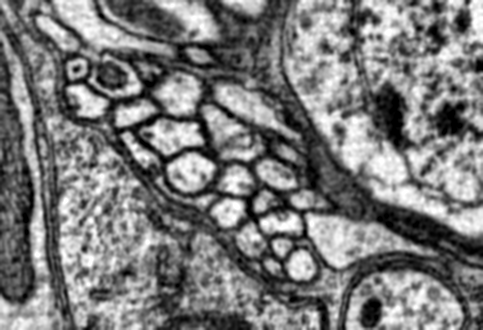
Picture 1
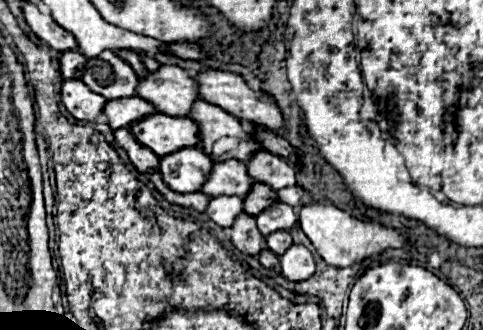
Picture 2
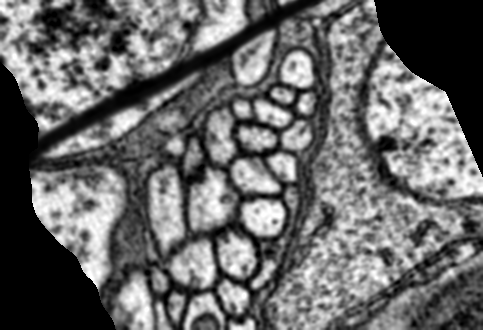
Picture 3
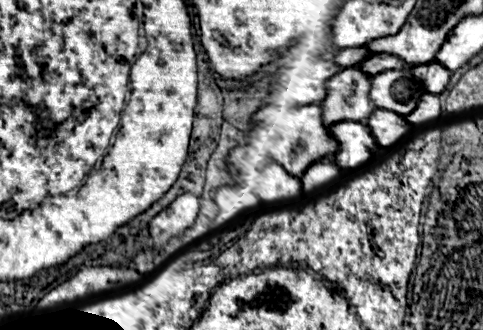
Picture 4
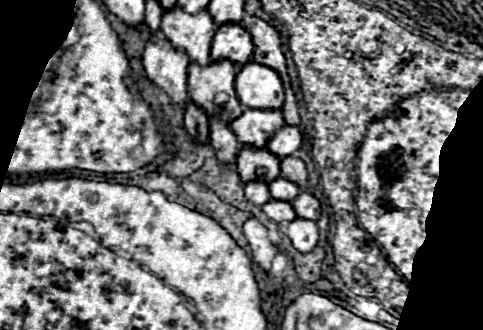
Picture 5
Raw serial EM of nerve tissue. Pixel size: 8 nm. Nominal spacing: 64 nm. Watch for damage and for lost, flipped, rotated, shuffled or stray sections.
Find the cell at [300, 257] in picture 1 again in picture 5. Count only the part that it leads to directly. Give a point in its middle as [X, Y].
[303, 234]

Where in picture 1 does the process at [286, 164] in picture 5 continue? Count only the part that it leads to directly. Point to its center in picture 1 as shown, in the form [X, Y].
[249, 240]

